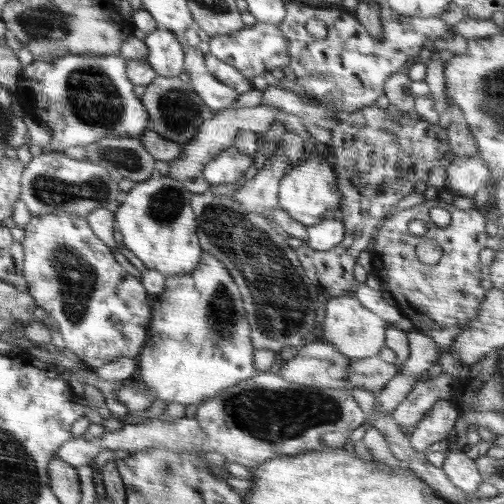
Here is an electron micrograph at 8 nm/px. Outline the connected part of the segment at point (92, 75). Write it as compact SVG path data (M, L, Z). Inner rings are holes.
M65 54L48 61L36 59L23 68L20 80L13 87L21 106L27 113L48 125L52 132L50 148L63 152L70 146L82 147L106 137L136 138L147 130L148 111L134 92L134 83L126 74L127 60L120 54L80 56Z

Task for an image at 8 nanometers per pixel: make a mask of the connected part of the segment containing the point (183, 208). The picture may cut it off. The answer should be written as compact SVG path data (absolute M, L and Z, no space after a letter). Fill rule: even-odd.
M155 173L150 179L138 182L114 205L116 230L124 237L124 245L145 264L149 270L155 269L164 276L191 273L200 262L201 247L197 238L196 218L191 208L193 194L182 182Z

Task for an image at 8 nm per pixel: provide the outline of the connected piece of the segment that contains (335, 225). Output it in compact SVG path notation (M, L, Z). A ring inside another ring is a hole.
M328 215L320 223L307 228L306 244L316 252L328 251L342 243L344 234L343 222Z

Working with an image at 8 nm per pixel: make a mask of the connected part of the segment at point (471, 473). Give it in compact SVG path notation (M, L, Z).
M462 451L448 452L442 468L450 482L469 495L476 493L483 481L475 459L466 456Z

